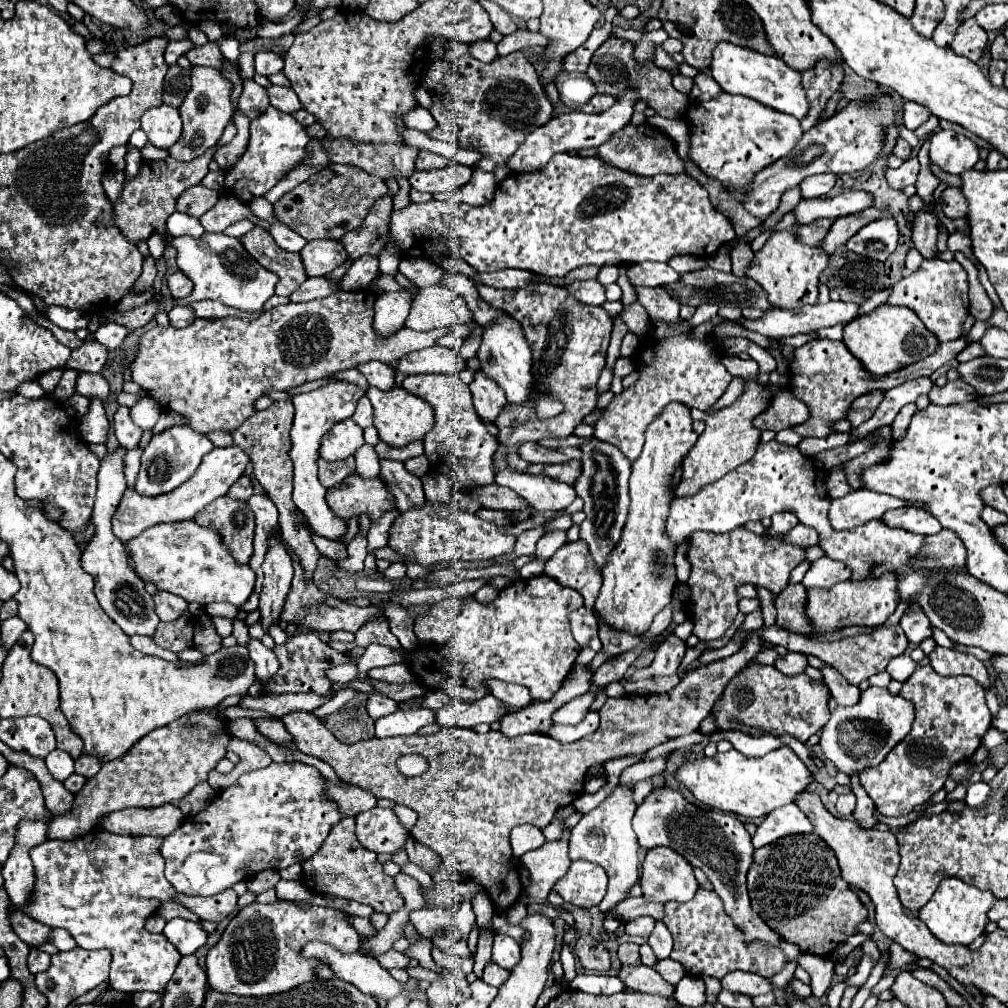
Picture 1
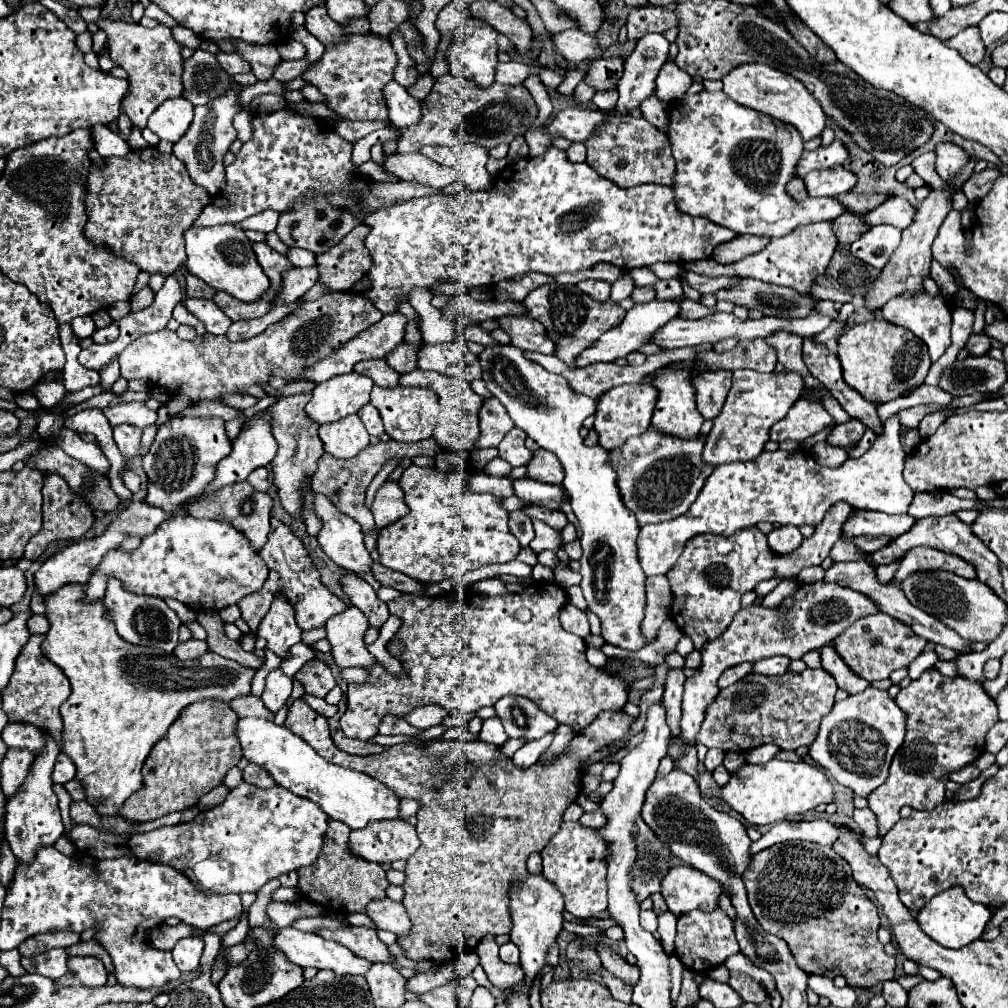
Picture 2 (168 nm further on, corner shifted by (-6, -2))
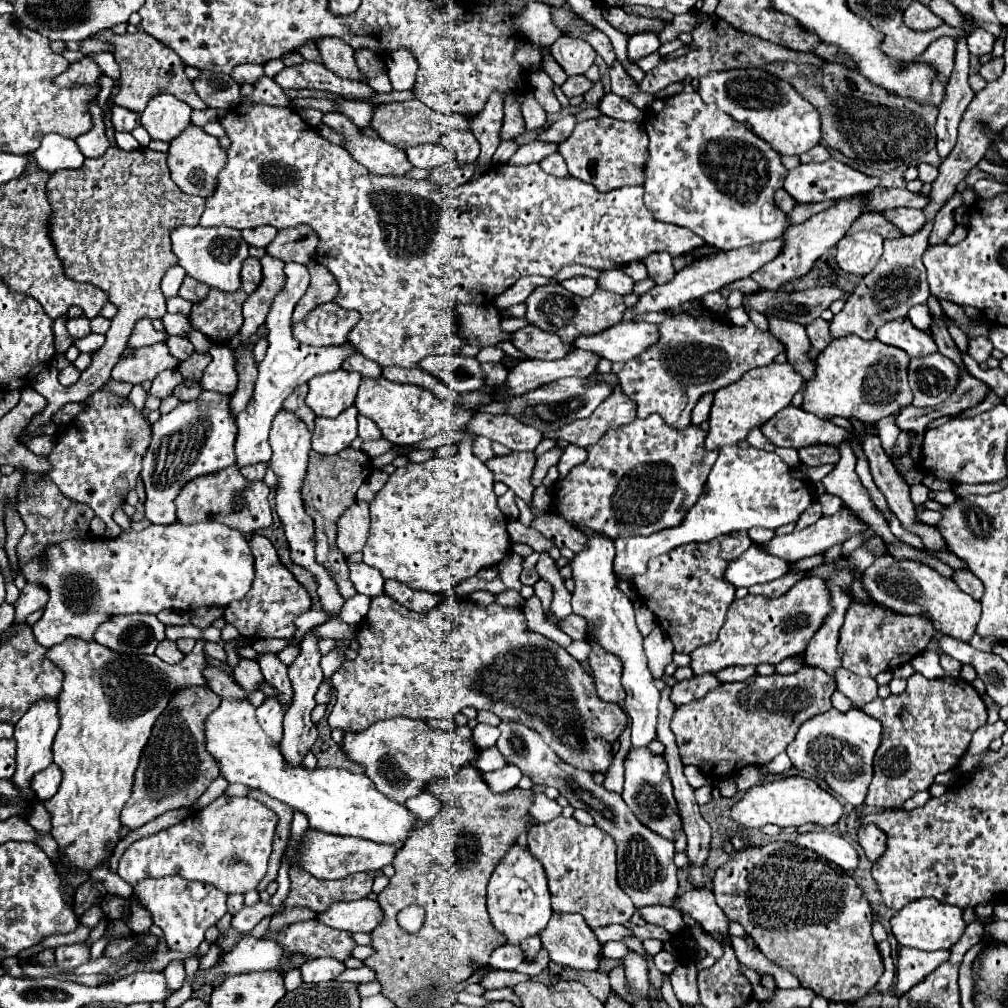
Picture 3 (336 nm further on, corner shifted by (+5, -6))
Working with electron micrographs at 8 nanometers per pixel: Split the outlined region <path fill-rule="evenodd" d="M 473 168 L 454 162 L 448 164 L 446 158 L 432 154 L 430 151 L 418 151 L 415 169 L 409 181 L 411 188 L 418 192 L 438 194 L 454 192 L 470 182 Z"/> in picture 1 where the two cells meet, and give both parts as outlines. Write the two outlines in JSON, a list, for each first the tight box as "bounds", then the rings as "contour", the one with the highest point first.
[{"bounds":[415,151,448,171],"contour":[[[418,151],[415,161],[415,170],[418,171],[428,171],[428,170],[438,170],[448,165],[448,160],[438,156],[438,154],[432,154],[430,151]]]},{"bounds":[410,162,473,194],"contour":[[[454,162],[438,170],[418,171],[410,176],[411,188],[418,192],[438,194],[438,192],[454,192],[458,188],[470,182],[473,176],[473,168]]]}]

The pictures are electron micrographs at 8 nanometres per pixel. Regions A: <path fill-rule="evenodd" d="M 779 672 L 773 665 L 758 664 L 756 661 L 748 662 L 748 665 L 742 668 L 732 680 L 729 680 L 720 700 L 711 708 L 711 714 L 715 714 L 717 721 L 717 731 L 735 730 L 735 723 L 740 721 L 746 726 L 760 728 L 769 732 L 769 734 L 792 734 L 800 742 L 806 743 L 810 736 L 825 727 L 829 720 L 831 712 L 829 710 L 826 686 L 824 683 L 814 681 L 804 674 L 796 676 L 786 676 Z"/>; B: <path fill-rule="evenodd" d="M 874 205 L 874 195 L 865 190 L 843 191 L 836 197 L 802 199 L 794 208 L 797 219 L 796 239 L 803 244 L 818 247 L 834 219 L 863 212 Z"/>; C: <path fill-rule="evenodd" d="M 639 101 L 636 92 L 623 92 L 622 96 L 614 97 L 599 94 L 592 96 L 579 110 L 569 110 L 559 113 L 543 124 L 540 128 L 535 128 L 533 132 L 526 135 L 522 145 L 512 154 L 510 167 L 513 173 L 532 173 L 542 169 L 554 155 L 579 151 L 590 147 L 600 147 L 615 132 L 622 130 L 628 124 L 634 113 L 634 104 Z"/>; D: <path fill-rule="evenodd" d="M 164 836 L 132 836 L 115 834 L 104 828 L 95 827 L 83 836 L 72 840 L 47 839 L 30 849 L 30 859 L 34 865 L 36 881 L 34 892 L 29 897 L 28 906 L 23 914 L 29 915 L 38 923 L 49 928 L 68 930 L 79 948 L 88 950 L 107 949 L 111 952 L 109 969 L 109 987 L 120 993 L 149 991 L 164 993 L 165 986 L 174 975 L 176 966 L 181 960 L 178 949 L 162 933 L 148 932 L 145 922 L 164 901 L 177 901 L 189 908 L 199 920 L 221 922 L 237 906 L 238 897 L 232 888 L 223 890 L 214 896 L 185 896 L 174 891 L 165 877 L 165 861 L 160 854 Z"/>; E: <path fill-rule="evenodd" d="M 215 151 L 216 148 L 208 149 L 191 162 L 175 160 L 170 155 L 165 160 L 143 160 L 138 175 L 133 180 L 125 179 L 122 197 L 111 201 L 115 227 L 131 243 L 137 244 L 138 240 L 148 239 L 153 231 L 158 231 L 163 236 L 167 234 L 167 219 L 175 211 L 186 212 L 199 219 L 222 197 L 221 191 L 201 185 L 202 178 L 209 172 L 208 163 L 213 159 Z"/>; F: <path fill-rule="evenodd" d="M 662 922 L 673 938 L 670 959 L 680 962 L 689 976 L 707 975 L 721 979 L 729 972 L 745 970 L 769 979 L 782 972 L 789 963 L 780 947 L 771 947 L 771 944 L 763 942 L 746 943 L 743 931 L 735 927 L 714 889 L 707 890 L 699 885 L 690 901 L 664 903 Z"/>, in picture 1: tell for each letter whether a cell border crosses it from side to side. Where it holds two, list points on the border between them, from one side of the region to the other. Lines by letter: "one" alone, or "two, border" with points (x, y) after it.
A: one
B: two, border (833, 219), (821, 217), (812, 222), (797, 225)
C: two, border (617, 99), (609, 108), (599, 113), (580, 111)
D: one
E: two, border (200, 183), (188, 187), (176, 199), (176, 210)
F: one

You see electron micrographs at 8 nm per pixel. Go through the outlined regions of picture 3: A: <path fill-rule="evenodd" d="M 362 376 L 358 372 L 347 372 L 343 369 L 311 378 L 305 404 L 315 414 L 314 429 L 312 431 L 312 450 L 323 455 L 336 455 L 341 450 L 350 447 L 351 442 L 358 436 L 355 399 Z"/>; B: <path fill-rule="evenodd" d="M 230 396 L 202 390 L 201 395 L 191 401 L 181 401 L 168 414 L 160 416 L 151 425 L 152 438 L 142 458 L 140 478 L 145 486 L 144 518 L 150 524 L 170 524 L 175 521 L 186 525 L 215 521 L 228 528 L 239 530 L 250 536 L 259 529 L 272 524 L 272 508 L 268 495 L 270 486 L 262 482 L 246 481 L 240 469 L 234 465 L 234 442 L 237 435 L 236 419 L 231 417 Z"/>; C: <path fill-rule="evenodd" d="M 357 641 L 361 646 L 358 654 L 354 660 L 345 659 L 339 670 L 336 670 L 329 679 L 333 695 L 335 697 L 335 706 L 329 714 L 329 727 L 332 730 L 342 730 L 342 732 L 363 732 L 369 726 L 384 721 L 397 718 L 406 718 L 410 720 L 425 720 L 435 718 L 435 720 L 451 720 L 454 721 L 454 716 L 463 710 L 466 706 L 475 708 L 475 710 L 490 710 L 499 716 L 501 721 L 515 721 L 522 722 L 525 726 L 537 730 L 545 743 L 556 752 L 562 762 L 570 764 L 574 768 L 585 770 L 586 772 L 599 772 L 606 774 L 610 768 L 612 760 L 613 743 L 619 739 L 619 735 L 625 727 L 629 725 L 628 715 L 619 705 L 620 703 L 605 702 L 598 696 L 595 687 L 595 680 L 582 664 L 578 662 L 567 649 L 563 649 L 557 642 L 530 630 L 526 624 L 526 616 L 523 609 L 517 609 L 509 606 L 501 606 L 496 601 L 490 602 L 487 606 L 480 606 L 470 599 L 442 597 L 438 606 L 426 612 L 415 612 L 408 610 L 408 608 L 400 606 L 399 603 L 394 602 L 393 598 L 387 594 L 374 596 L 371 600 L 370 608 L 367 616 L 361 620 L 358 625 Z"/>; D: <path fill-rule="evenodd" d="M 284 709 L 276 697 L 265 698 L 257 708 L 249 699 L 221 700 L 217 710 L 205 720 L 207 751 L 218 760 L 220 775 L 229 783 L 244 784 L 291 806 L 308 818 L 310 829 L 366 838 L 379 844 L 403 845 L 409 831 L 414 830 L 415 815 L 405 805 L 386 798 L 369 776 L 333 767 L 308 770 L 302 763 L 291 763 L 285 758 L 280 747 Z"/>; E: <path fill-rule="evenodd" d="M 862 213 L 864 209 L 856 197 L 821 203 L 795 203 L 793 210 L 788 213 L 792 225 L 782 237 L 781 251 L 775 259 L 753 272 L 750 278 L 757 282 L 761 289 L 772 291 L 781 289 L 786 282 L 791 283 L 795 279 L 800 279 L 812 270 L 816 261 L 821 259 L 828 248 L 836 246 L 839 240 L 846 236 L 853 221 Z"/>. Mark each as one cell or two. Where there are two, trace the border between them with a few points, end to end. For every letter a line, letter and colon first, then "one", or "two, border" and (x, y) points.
A: two, border (354, 405), (350, 405), (340, 414), (330, 418), (316, 417)
B: two, border (234, 465), (228, 465), (207, 476), (199, 476), (192, 479), (173, 501), (177, 520)
C: one
D: two, border (256, 708), (254, 714), (260, 727), (279, 745)
E: two, border (836, 202), (823, 211), (814, 213), (801, 223), (794, 223), (792, 225)

